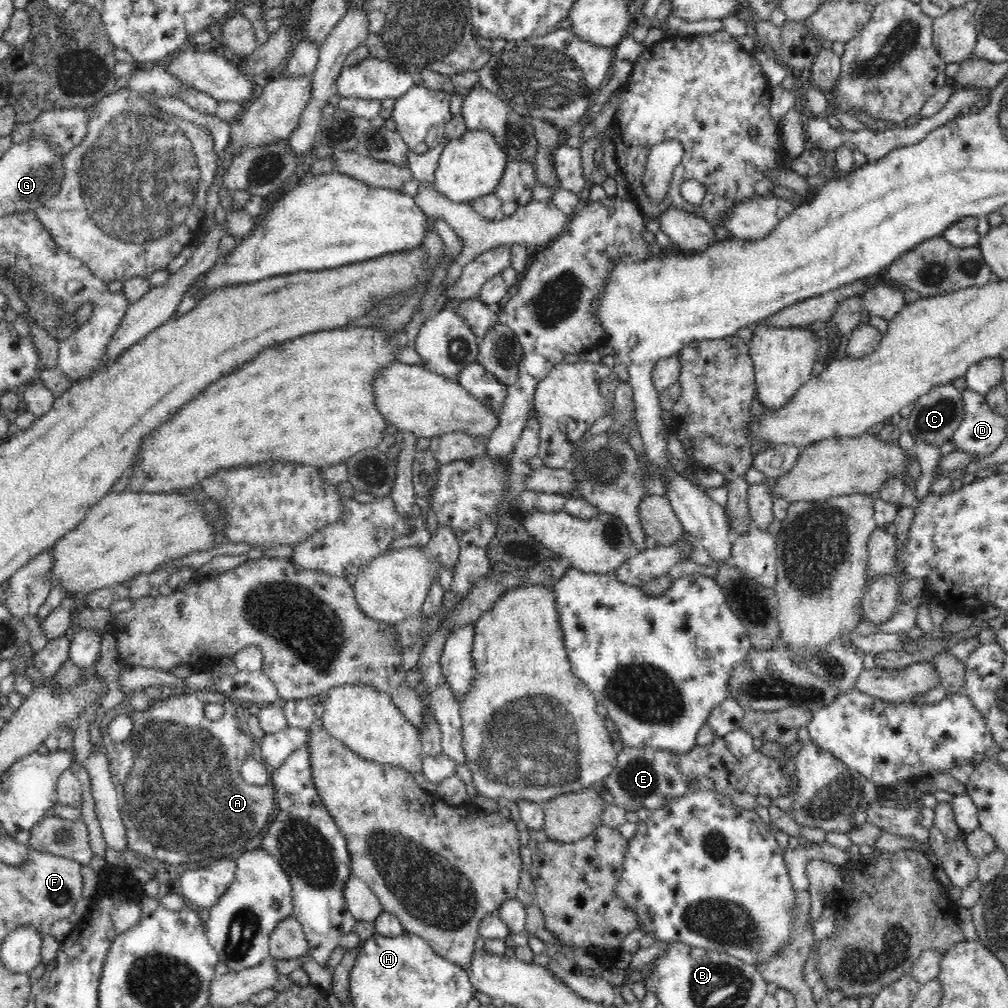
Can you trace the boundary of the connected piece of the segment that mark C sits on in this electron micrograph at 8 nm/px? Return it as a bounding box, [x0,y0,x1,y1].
[903,383,965,448]

